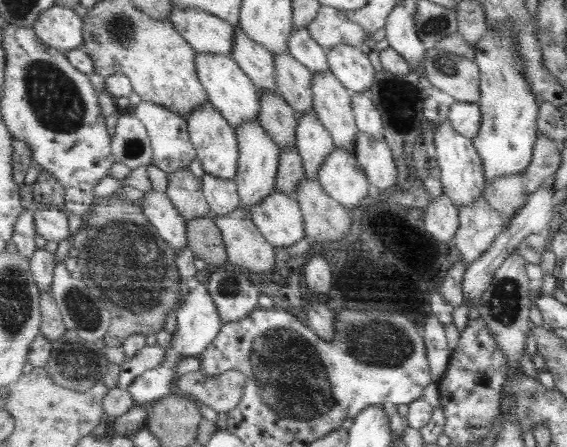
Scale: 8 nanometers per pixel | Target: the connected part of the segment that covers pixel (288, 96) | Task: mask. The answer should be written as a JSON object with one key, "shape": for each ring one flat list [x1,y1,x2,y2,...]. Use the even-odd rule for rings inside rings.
{"shape":[[289,51,274,56,277,78,276,92,288,101,297,115,314,109,312,90,314,73]]}

